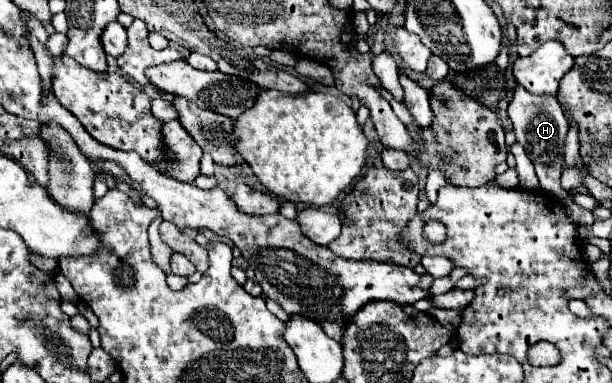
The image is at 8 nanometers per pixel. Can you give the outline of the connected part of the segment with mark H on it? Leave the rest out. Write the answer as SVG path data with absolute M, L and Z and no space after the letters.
M516 86L514 98L508 106L508 116L512 120L518 144L526 150L526 156L532 160L536 168L536 176L540 180L540 188L548 194L554 194L556 198L566 198L568 192L560 188L560 172L564 168L564 144L566 144L566 132L568 122L562 114L562 108L554 96L534 96L526 92L526 88Z

